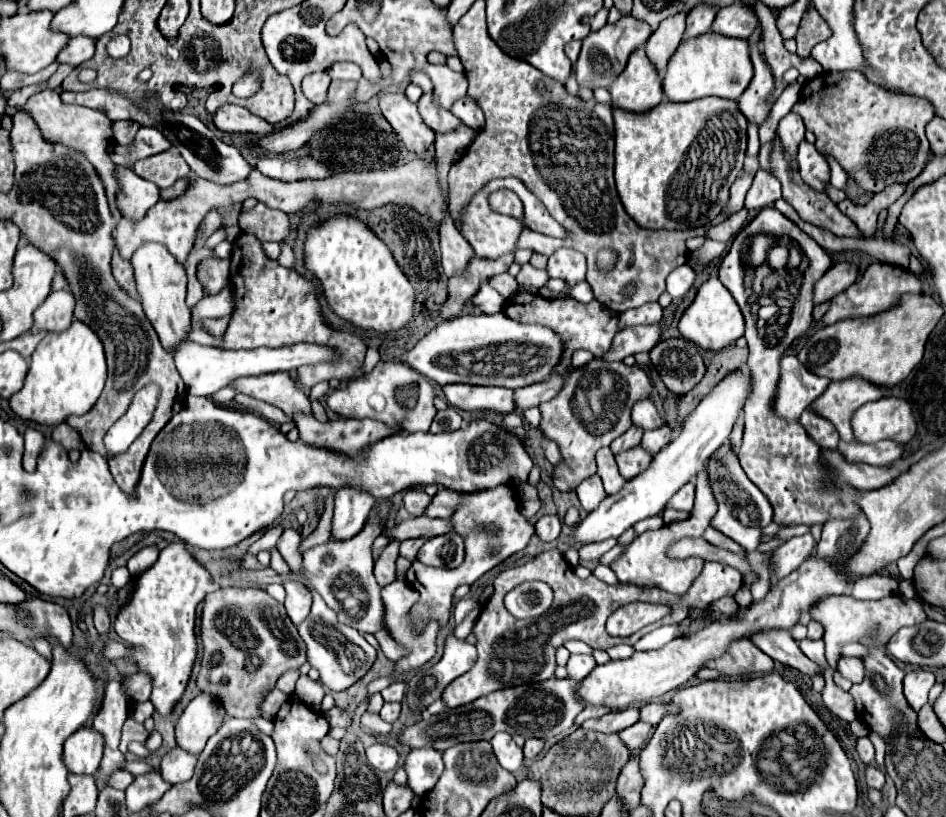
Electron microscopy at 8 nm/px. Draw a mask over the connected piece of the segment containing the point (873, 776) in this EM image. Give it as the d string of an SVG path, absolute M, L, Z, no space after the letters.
M866 765L866 783L868 783L868 787L882 789L884 787L884 771L874 765Z

